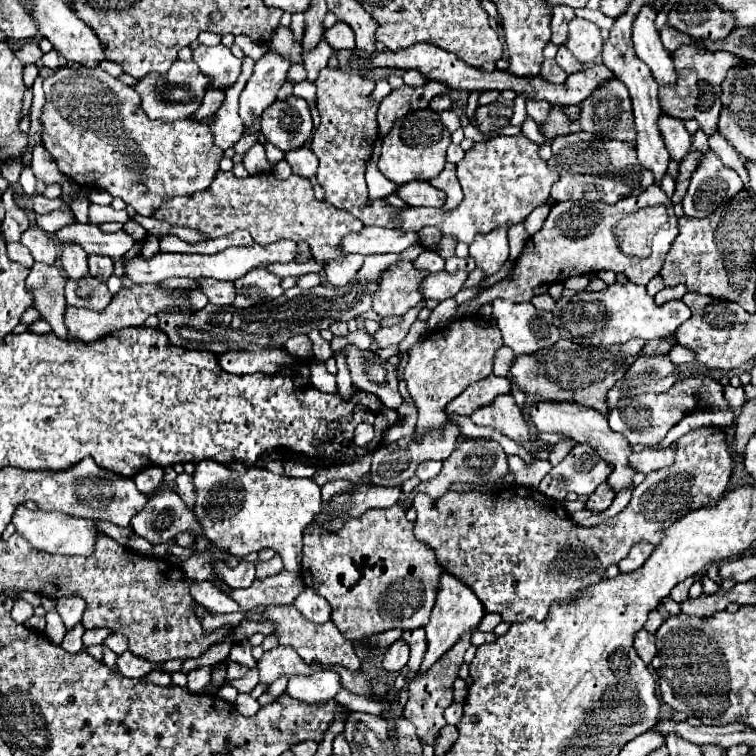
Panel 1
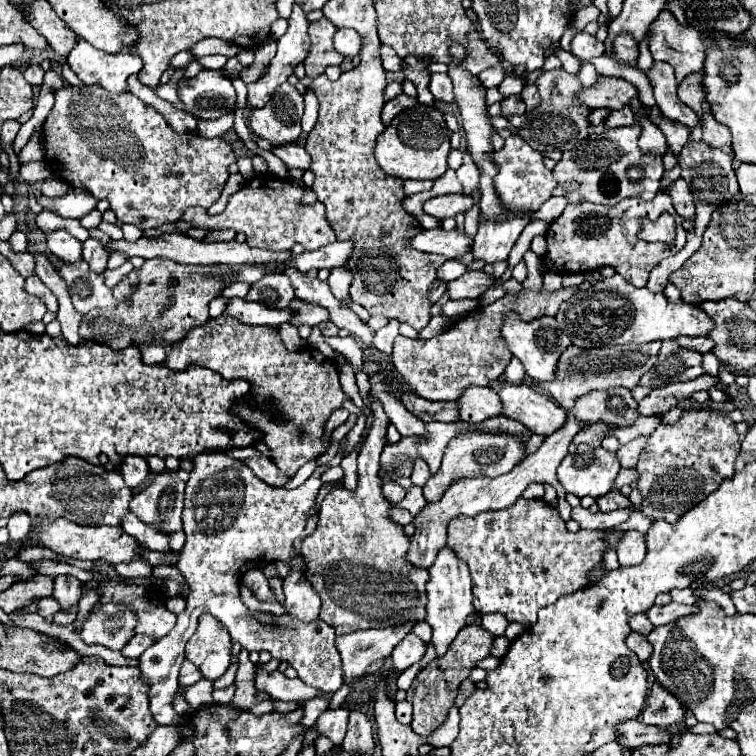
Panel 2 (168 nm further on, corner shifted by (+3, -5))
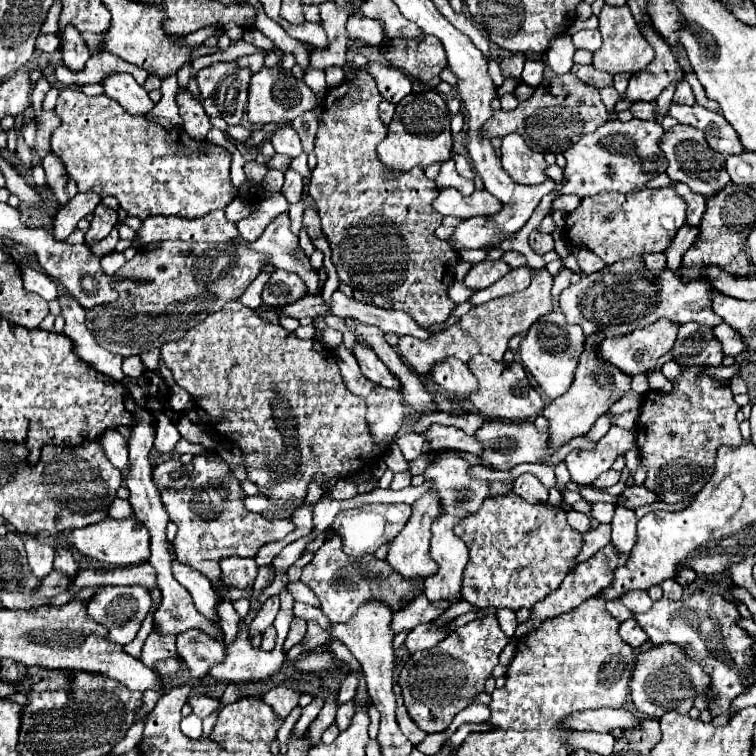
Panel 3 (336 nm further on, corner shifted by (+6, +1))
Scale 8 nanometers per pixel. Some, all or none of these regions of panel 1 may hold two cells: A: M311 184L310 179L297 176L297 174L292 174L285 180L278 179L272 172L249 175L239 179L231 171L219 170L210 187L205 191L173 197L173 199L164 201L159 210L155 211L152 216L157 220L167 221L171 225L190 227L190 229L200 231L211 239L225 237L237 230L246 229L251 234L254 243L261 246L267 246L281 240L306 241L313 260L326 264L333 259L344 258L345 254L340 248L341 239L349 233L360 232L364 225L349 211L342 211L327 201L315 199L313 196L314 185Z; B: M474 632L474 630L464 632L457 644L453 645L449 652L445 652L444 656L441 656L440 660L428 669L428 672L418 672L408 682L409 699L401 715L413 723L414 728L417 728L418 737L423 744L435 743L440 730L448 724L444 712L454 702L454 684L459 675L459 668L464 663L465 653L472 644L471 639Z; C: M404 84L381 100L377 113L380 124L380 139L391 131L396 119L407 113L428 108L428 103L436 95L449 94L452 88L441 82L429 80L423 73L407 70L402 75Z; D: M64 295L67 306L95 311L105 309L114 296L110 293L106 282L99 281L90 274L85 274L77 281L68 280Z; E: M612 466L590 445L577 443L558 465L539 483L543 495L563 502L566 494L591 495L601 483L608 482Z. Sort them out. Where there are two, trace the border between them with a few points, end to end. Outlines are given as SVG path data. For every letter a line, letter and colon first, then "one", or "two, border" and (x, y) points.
A: one
B: one
C: two, border (429, 82), (420, 85), (404, 84)
D: one
E: one

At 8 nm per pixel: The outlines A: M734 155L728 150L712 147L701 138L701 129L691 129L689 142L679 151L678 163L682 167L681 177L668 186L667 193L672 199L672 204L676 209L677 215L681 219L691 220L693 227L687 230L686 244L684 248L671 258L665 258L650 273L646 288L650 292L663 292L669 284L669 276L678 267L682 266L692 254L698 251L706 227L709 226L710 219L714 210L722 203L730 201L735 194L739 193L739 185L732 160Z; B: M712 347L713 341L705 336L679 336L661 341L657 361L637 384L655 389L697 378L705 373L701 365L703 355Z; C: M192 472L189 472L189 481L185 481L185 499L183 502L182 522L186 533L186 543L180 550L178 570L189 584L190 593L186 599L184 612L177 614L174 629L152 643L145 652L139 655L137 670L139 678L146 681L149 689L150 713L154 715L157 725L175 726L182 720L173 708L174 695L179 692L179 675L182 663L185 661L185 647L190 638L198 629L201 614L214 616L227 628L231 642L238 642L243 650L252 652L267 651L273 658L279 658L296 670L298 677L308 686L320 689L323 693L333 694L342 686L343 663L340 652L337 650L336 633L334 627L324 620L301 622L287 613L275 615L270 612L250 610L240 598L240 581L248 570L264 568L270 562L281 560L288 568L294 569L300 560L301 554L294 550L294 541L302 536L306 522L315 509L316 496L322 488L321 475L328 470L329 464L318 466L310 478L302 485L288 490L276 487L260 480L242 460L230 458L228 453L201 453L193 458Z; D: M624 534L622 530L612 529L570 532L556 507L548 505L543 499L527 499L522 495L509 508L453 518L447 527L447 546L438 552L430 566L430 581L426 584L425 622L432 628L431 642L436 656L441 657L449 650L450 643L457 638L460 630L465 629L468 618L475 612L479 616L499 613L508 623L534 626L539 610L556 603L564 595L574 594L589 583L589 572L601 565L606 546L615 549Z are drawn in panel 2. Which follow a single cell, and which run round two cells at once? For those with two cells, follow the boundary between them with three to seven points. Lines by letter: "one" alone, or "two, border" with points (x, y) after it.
A: two, border (681, 176), (692, 196), (694, 213), (691, 219)
B: two, border (675, 339), (681, 347), (694, 349), (702, 355)
C: one
D: two, border (447, 546), (467, 566), (472, 582), (473, 608), (476, 611)

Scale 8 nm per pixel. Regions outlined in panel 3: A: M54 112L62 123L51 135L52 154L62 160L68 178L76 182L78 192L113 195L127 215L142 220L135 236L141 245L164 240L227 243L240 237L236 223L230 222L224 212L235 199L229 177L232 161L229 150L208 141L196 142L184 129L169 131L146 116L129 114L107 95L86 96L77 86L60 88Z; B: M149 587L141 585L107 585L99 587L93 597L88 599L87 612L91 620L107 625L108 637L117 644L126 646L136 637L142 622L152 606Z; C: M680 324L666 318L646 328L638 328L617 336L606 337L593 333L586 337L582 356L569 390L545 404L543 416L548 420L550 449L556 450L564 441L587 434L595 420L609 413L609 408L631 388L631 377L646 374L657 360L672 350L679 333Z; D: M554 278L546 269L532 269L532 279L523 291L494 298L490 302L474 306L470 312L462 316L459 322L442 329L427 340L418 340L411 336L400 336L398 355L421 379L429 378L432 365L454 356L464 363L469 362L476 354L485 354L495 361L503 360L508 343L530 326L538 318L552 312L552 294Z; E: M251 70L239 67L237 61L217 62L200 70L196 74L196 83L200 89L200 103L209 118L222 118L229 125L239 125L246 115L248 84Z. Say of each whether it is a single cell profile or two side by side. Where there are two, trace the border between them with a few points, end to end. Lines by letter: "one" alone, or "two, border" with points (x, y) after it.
A: two, border (223, 210), (214, 210), (192, 219), (183, 218), (178, 215), (151, 215), (142, 220)
B: one
C: two, border (606, 338), (598, 345), (597, 354), (601, 358), (613, 363), (630, 377)
D: one
E: one

